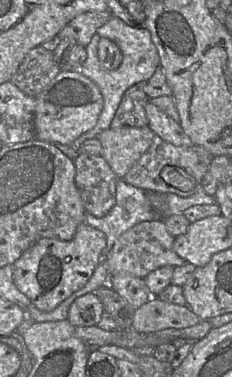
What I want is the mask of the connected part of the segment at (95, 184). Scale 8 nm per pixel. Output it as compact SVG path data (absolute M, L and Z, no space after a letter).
M78 152L74 163L75 184L86 212L104 217L116 204L118 176L101 155Z

